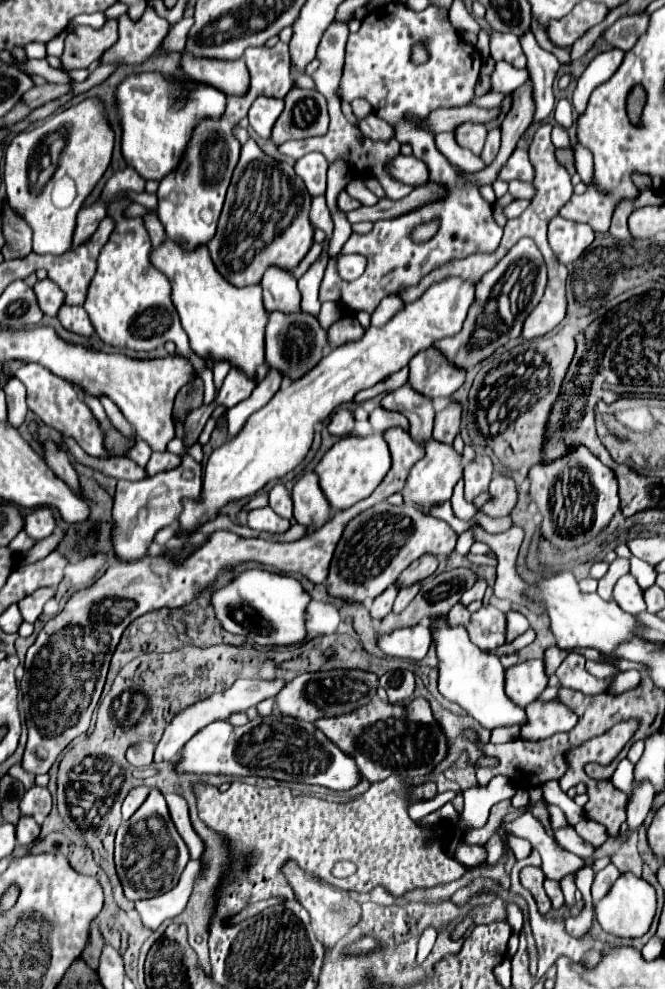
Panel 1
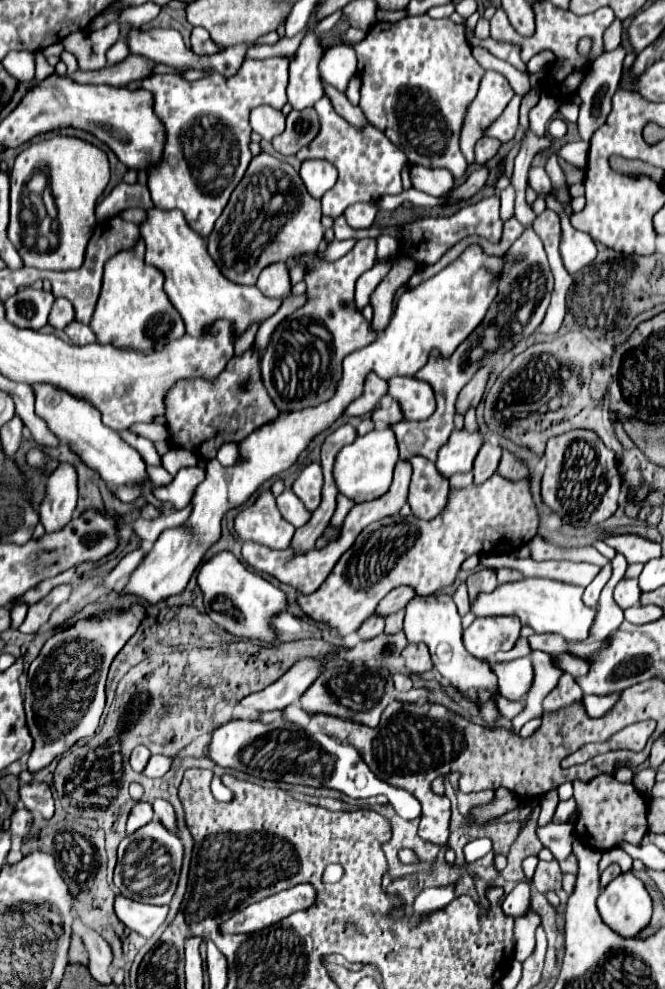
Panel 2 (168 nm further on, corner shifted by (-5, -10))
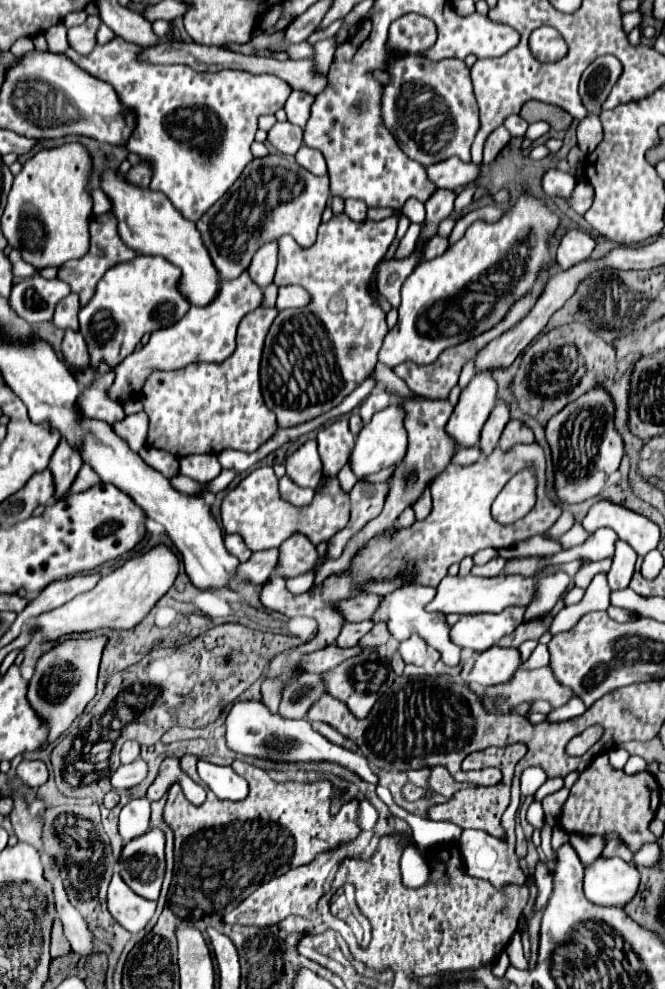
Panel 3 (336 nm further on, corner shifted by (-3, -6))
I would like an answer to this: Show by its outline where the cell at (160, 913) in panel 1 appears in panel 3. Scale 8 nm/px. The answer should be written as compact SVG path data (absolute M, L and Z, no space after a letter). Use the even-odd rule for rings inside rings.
M115 873L111 879L107 905L115 921L131 933L139 933L155 913L155 901L147 901L133 893L119 873Z

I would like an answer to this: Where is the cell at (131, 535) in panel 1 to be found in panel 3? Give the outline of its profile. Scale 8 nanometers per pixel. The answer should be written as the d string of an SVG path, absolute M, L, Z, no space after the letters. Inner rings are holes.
M189 455L179 459L179 473L195 479L197 483L209 483L221 473L221 465L215 455Z

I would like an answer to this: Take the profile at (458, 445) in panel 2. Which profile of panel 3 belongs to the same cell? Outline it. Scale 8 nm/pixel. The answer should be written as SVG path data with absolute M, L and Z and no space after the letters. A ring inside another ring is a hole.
M489 371L477 373L473 381L461 391L459 403L445 427L447 435L455 443L455 449L475 447L479 443L481 427L495 407L495 393L497 385Z

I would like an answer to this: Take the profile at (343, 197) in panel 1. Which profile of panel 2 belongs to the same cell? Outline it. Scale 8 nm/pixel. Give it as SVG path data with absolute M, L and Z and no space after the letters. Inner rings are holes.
M353 203L345 211L345 219L353 229L367 229L373 225L375 213L377 213L375 203Z

